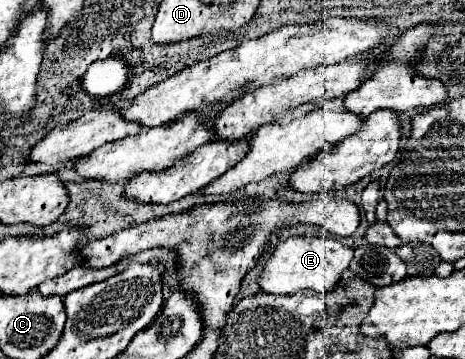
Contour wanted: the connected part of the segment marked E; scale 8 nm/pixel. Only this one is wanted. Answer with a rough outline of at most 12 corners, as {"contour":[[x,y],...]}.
{"contour":[[287,238],[263,268],[269,294],[339,286],[353,248]]}

